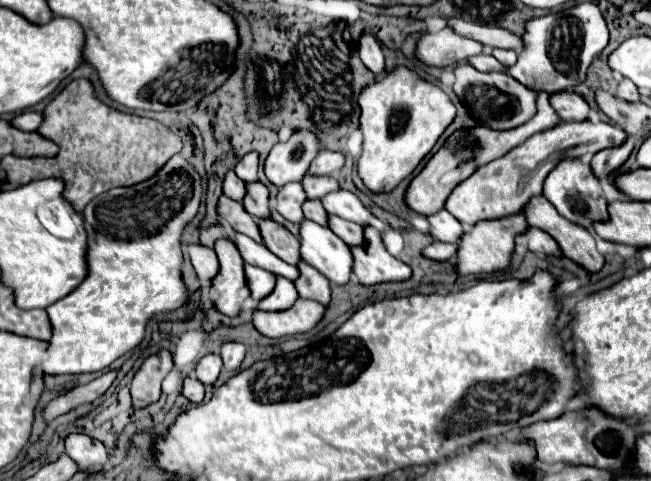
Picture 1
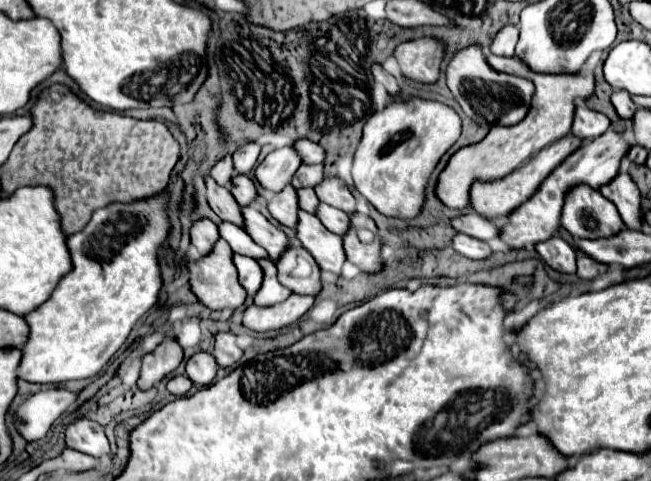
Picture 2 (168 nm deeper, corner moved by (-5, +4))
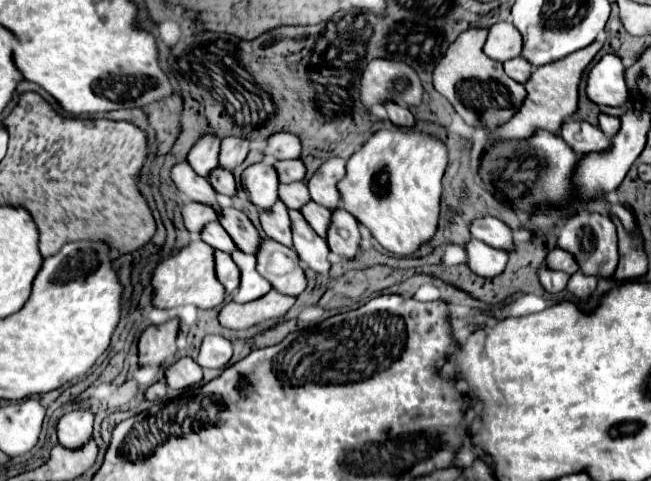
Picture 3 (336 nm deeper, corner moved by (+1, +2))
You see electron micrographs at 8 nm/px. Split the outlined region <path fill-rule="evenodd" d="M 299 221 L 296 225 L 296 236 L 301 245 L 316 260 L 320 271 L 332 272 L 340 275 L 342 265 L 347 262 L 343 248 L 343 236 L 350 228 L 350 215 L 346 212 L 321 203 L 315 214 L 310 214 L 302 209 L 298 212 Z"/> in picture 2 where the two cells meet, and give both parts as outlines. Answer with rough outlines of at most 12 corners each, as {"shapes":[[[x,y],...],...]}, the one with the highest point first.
{"shapes":[[[329,204],[315,216],[328,231],[343,237],[350,215]],[[299,209],[295,230],[320,271],[340,275],[343,237]]]}

